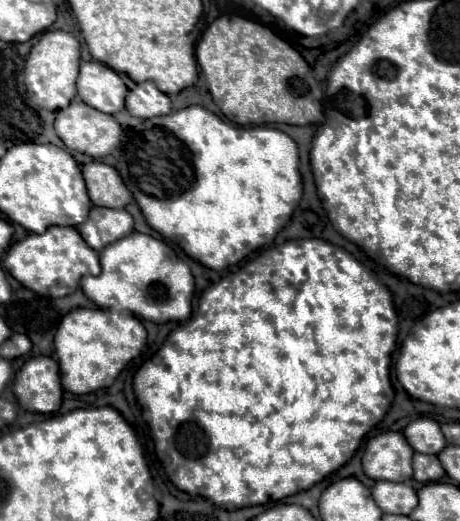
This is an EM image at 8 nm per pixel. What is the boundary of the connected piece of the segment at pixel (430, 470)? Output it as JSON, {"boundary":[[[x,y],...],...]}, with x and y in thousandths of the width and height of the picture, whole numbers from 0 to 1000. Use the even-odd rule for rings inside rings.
{"boundary":[[[900,871],[900,921],[930,929],[957,921],[961,914],[965,914],[965,898],[948,875]]]}

